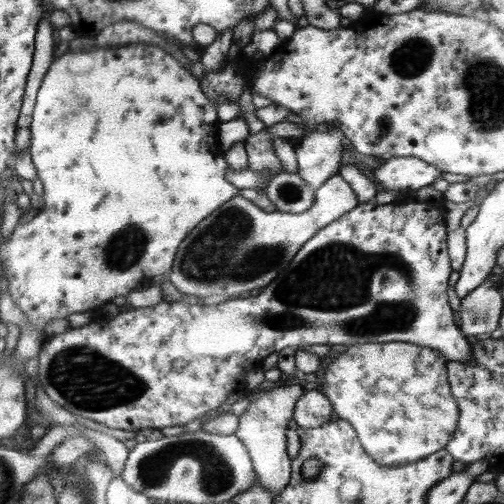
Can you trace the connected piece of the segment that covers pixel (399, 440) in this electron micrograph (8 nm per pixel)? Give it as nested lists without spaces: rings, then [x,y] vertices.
[[[406,342],[354,344],[347,347],[348,350],[342,352],[342,354],[338,354],[338,356],[326,366],[326,370],[324,370],[324,378],[322,378],[320,386],[322,386],[322,394],[328,398],[328,401],[331,403],[332,409],[336,412],[338,418],[346,420],[346,422],[352,424],[352,428],[356,430],[356,436],[358,436],[358,440],[360,440],[360,444],[362,444],[362,448],[364,448],[366,454],[368,454],[376,464],[380,464],[382,467],[397,467],[416,462],[429,454],[434,454],[434,452],[446,448],[446,445],[450,442],[450,439],[454,434],[454,430],[456,430],[459,409],[456,405],[456,400],[452,397],[450,383],[448,383],[448,361],[445,356],[439,354],[432,348]]]

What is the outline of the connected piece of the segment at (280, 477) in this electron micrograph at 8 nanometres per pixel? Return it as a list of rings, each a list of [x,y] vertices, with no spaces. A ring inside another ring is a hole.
[[[276,385],[268,390],[244,390],[249,398],[249,408],[239,417],[235,436],[242,440],[242,444],[248,449],[248,454],[253,464],[253,470],[257,477],[257,482],[270,492],[272,497],[278,496],[291,480],[290,455],[286,450],[286,429],[293,419],[293,411],[298,401],[302,397],[304,389],[298,385]]]

